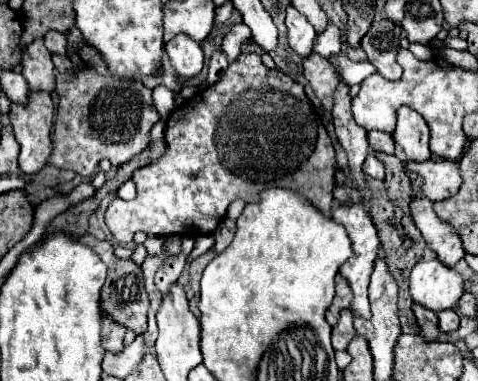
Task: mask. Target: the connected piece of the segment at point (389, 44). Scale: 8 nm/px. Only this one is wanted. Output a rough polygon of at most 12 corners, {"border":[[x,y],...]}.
{"border":[[374,20],[362,38],[368,62],[398,80],[402,26]]}

